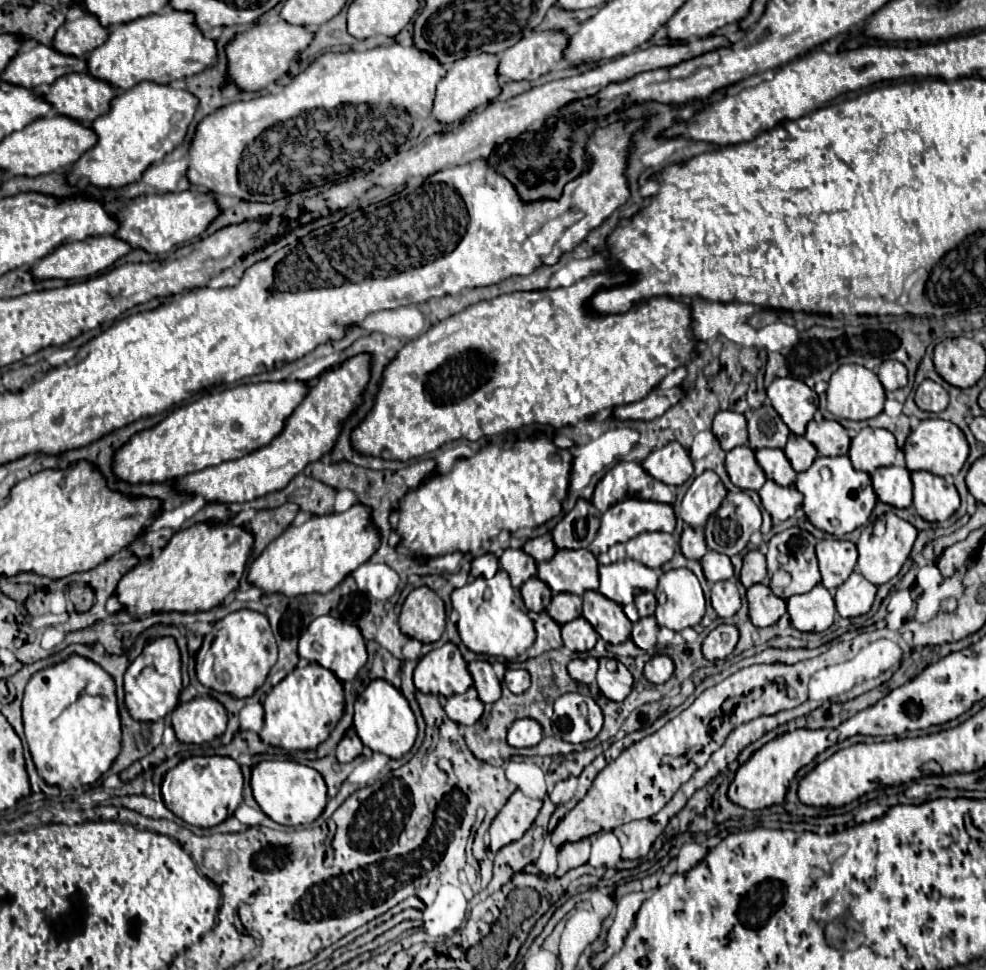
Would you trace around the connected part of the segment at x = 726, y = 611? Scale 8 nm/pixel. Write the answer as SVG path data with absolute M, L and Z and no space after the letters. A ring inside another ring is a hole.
M731 580L715 582L711 588L711 604L721 618L731 618L741 608L737 584L733 584Z

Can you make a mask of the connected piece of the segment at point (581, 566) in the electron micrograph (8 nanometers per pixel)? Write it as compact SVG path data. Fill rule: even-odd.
M585 548L583 550L558 549L551 560L539 564L537 578L543 580L551 588L553 594L571 592L571 594L581 596L587 590L599 588L599 564L595 556Z

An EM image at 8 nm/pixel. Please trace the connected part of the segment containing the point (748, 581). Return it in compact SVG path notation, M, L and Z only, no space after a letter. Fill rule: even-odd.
M751 550L745 554L743 558L743 568L739 574L739 580L745 588L763 582L767 576L767 568L765 568L765 556L759 550Z

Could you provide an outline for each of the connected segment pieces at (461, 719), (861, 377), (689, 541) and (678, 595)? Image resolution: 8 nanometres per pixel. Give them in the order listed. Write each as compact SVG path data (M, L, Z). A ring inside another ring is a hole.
M471 686L463 694L449 696L447 704L445 704L445 712L447 712L447 716L453 722L471 726L471 724L475 724L481 718L481 714L483 714L483 702L479 702L477 690Z
M845 364L835 370L835 374L829 380L827 388L827 410L835 414L837 418L849 418L849 420L869 420L877 416L883 410L885 402L885 390L877 378L875 372L859 366L859 364Z
M687 526L681 534L681 552L685 558L693 558L693 560L701 560L707 552L707 544L705 544L705 536L701 528L691 528Z
M675 568L659 578L657 622L675 632L697 626L705 616L705 596L697 576L689 568Z

